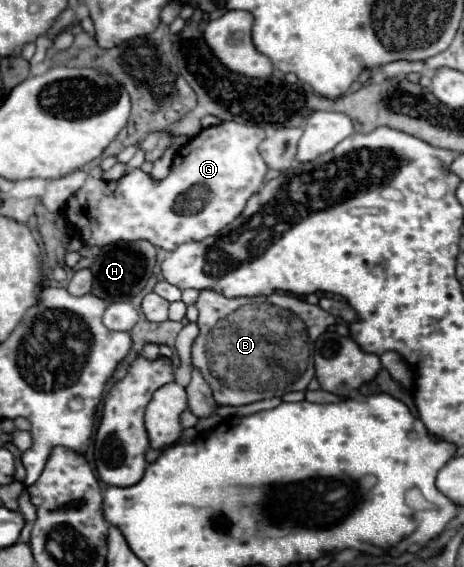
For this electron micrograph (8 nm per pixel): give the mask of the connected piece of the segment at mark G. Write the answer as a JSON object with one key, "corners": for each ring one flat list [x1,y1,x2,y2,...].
{"corners":[[238,122,204,128,176,152,168,178,158,184,138,168,120,180,106,182,100,178,102,170,94,166,86,184,68,198,60,216,64,222,68,218,90,246,146,238,158,248,176,250,184,242,204,240,238,218,248,198,260,192,268,170,258,152,258,144,264,138,266,134,260,126]]}

